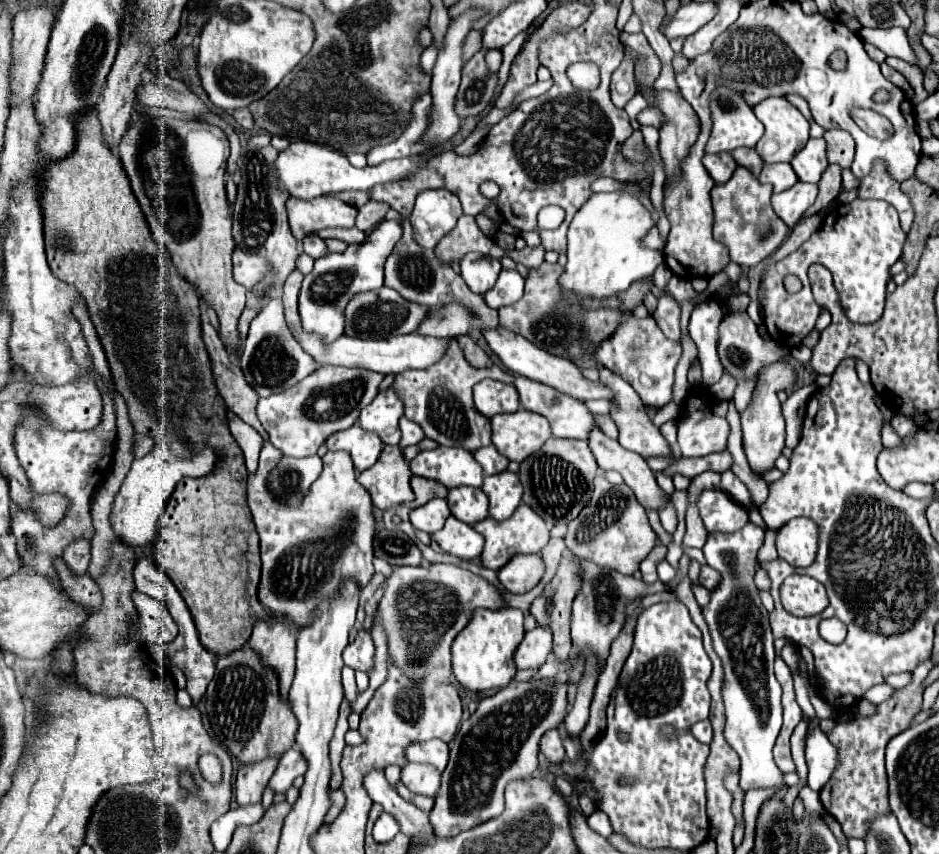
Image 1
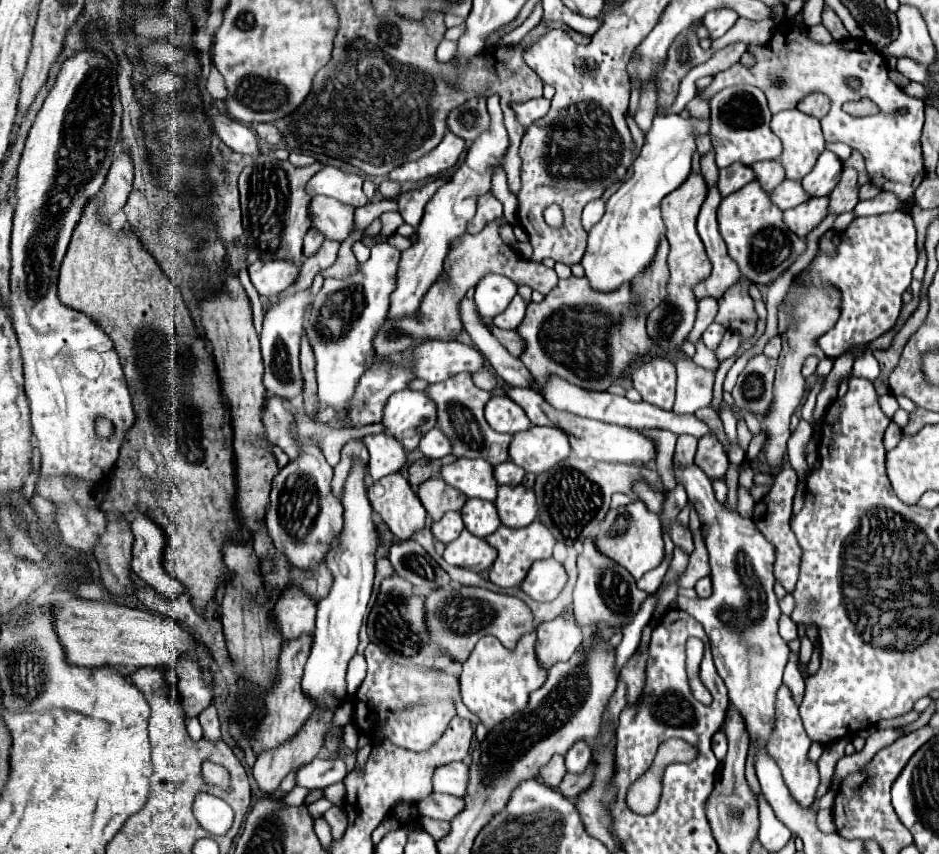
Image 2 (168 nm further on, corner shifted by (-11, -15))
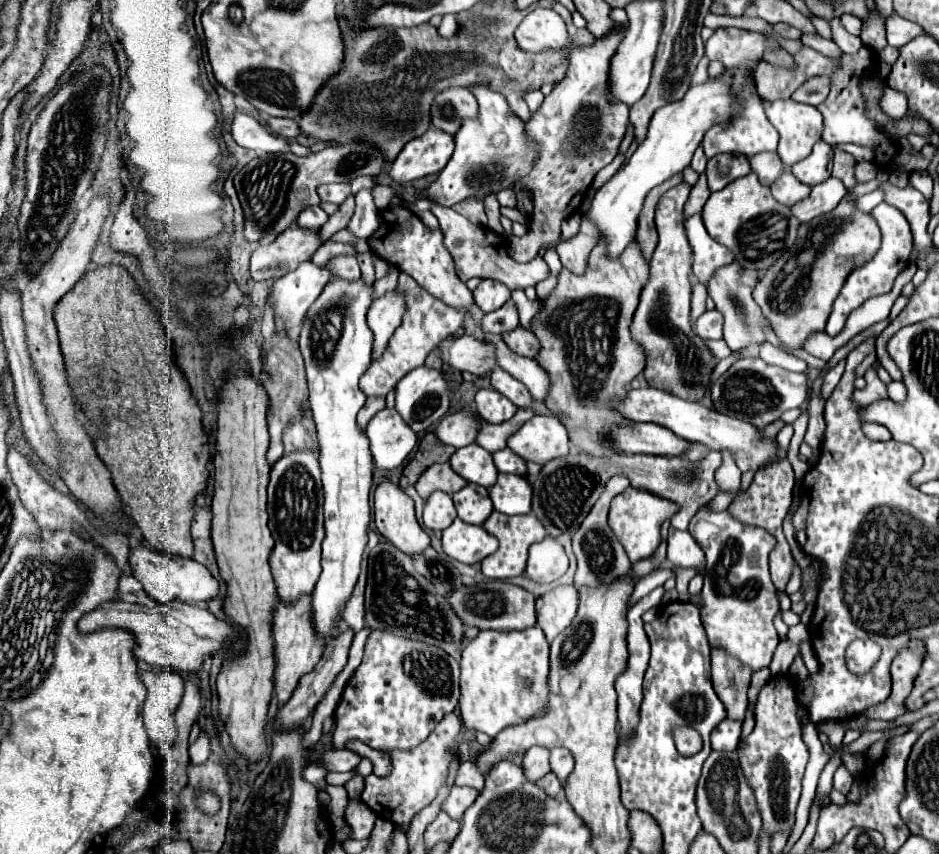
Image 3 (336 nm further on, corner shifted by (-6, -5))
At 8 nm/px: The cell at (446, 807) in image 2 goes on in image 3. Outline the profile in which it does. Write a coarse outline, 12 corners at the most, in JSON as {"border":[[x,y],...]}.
{"border":[[452,787],[442,811],[462,819],[476,801],[472,787]]}

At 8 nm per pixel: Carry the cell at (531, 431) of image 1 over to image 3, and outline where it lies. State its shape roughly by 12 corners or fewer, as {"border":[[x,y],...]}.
{"border":[[534,415],[508,439],[524,461],[544,465],[568,455],[556,417]]}

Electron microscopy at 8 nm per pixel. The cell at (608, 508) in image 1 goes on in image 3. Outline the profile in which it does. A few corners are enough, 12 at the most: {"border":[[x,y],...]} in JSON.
{"border":[[628,487],[610,505],[610,527],[632,563],[660,545],[676,505]]}

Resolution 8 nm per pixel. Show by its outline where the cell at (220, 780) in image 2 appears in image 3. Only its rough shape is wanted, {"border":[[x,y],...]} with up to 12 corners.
{"border":[[200,733],[190,745],[192,765],[204,763],[210,755],[210,739]]}

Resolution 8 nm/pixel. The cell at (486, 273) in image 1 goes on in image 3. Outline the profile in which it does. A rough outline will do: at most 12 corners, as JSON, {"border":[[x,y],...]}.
{"border":[[484,279],[474,289],[474,301],[484,313],[496,311],[510,289]]}

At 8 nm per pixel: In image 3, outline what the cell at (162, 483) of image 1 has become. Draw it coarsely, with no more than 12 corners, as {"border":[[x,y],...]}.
{"border":[[148,547],[130,553],[134,577],[158,603],[208,603],[210,571]]}

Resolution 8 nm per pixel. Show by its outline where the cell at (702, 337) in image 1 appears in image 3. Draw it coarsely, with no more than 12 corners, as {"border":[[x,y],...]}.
{"border":[[706,311],[696,321],[702,339],[722,339],[724,317]]}

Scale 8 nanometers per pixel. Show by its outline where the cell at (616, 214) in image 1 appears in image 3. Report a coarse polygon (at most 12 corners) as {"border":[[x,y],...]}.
{"border":[[722,75],[652,115],[590,219],[618,257],[648,191],[690,165],[712,125],[740,113]]}

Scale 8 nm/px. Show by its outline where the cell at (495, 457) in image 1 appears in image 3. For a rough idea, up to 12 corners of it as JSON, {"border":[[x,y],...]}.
{"border":[[508,447],[494,453],[500,473],[526,475],[526,461]]}

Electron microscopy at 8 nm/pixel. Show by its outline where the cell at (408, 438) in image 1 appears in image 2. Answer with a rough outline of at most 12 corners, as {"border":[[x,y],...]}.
{"border":[[437,427],[421,437],[423,457],[441,459],[451,453],[449,439]]}

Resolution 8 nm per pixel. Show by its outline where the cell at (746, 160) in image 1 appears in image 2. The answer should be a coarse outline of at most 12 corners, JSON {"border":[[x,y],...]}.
{"border":[[779,161],[751,165],[761,187],[771,193],[783,179]]}

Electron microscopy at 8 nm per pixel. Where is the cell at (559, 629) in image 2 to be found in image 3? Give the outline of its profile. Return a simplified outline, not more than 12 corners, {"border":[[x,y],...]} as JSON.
{"border":[[558,585],[536,599],[538,627],[552,641],[574,619],[578,591]]}

